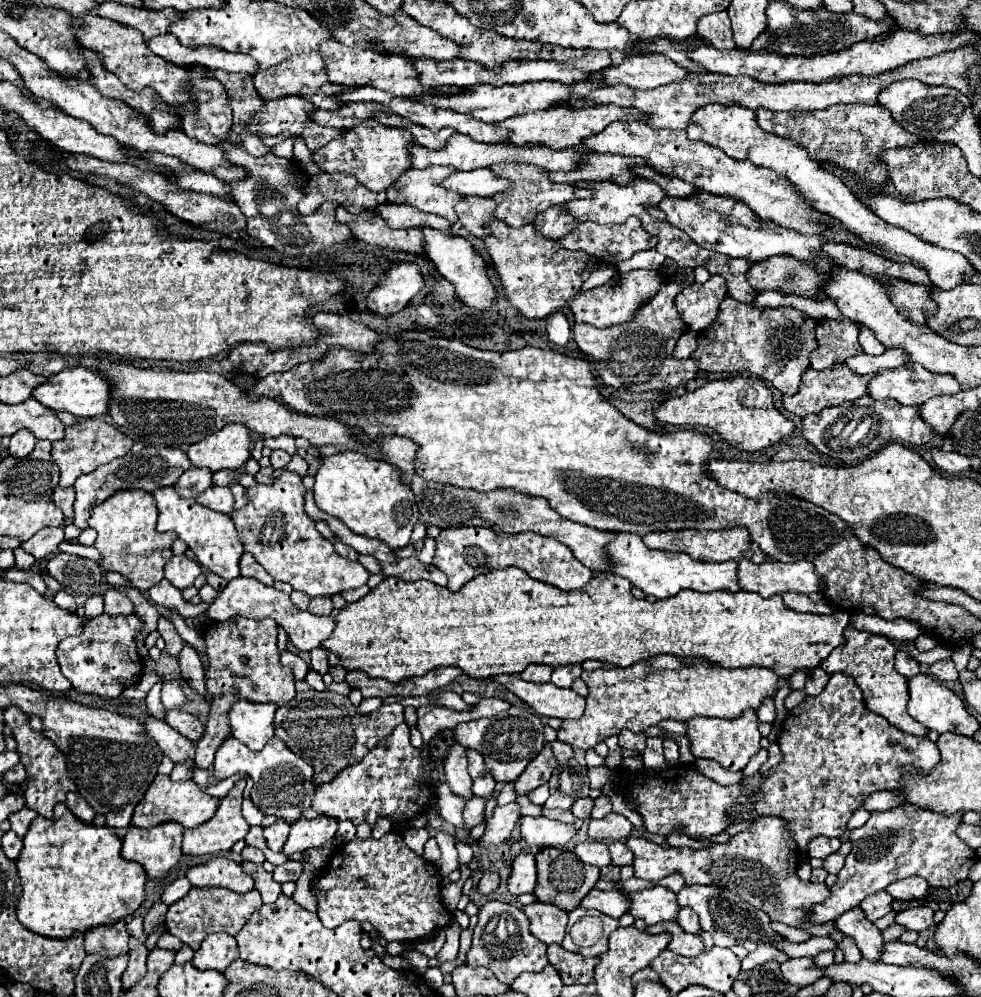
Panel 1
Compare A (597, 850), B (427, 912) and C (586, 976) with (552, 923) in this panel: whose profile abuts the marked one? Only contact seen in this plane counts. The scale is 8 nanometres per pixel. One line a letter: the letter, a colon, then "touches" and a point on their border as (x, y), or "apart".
A: apart
B: apart
C: touches (554, 943)

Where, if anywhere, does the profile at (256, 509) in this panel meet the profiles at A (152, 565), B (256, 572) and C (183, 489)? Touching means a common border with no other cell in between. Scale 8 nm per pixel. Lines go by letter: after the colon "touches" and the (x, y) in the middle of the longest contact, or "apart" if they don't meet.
A: apart
B: touches (260, 564)
C: apart

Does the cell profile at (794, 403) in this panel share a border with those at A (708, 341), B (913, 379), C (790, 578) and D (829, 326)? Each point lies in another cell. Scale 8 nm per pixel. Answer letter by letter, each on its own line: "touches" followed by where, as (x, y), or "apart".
A: touches (799, 383)
B: touches (869, 382)
C: apart
D: touches (827, 367)

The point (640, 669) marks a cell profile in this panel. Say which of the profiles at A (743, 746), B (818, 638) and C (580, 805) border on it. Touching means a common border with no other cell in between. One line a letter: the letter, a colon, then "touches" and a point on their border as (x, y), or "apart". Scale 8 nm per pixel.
A: touches (720, 717)
B: touches (738, 667)
C: apart

